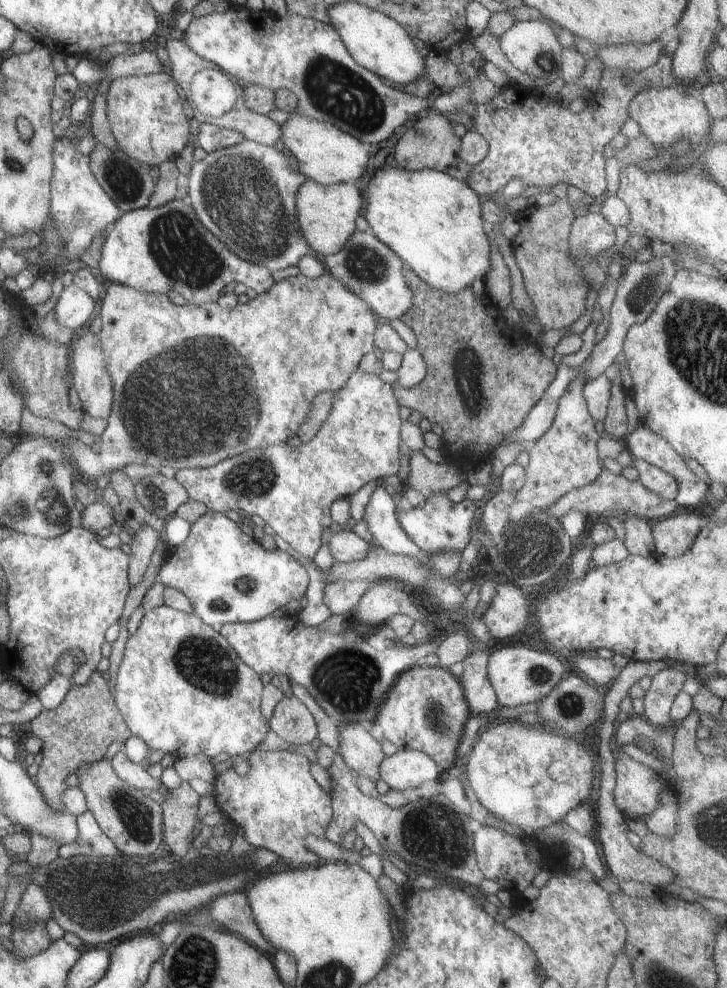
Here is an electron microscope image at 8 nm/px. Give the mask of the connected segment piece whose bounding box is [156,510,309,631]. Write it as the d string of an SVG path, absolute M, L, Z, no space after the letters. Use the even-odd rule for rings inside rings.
M208 510L201 518L198 518L191 525L190 535L188 538L186 538L186 540L184 540L180 545L169 550L165 561L160 568L160 572L158 572L156 582L160 582L164 586L181 591L184 596L190 600L190 604L192 604L192 608L194 608L193 614L200 618L206 626L212 626L214 631L219 631L219 628L227 623L247 623L261 620L262 618L269 616L269 614L272 614L275 610L278 610L278 608L286 606L292 598L300 601L300 598L305 596L307 588L309 587L309 573L307 572L307 569L296 558L294 558L294 556L288 555L286 552L281 552L279 549L264 549L260 546L260 542L258 542L255 537L251 538L246 534L246 532L242 532L240 526L238 526L236 522L230 520L228 516L225 516L223 513Z

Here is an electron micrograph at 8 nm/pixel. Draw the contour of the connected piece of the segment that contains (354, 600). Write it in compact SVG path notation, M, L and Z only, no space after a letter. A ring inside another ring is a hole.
M358 581L336 582L328 584L322 590L322 602L330 608L331 615L349 614L355 609L364 596L365 592L372 586L368 581L361 584ZM365 588L365 590L364 590Z

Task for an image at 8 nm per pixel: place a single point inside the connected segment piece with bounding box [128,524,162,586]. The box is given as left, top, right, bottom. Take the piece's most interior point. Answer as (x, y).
(145, 540)

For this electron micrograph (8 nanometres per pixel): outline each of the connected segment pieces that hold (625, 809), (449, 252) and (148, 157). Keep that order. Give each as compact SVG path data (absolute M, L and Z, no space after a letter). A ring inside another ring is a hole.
M615 748L613 800L624 818L638 819L660 804L660 794L670 786L658 772Z
M392 161L386 168L374 172L365 194L364 217L376 239L399 257L406 270L412 270L428 286L438 292L456 294L470 288L477 279L486 278L493 245L483 226L482 198L465 181L451 178L438 170L410 172L396 166Z
M166 73L118 76L110 84L106 103L109 131L120 150L133 160L158 167L178 157L188 144L190 122L184 114L176 82Z

